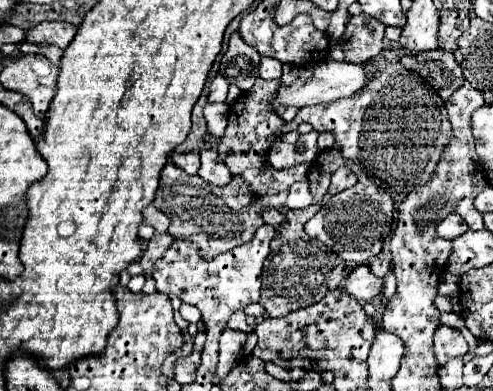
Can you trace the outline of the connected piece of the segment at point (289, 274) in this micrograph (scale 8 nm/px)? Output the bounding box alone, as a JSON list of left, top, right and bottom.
[259,205,347,317]

